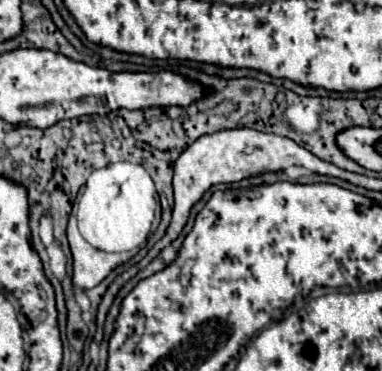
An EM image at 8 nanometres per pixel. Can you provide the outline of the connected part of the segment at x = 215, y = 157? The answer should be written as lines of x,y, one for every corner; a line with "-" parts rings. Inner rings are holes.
238,127
238,129
224,129
224,131
216,131
210,135
202,135
198,137
174,163
174,209
172,209
172,221
166,229
166,235
148,251
148,255
136,263
134,267
130,267
126,273
118,275
112,283
112,287
106,291
102,303
110,305
112,299
116,297
118,289
132,277
136,275
140,269
144,269
172,239
176,239
182,231
182,227
186,225
188,213
192,209
192,205
204,195
206,189
210,189
210,185
218,185
218,183
232,183
232,181
240,181
248,175
254,173
264,173
264,171
284,171
290,165
302,165
314,173
320,175
332,175
332,177
340,177
342,175
350,175
350,171
344,171
328,161
318,159
316,155
312,155
310,151
306,151
302,145
294,143
288,137
280,137
274,133
262,133
256,129
246,129
246,127

